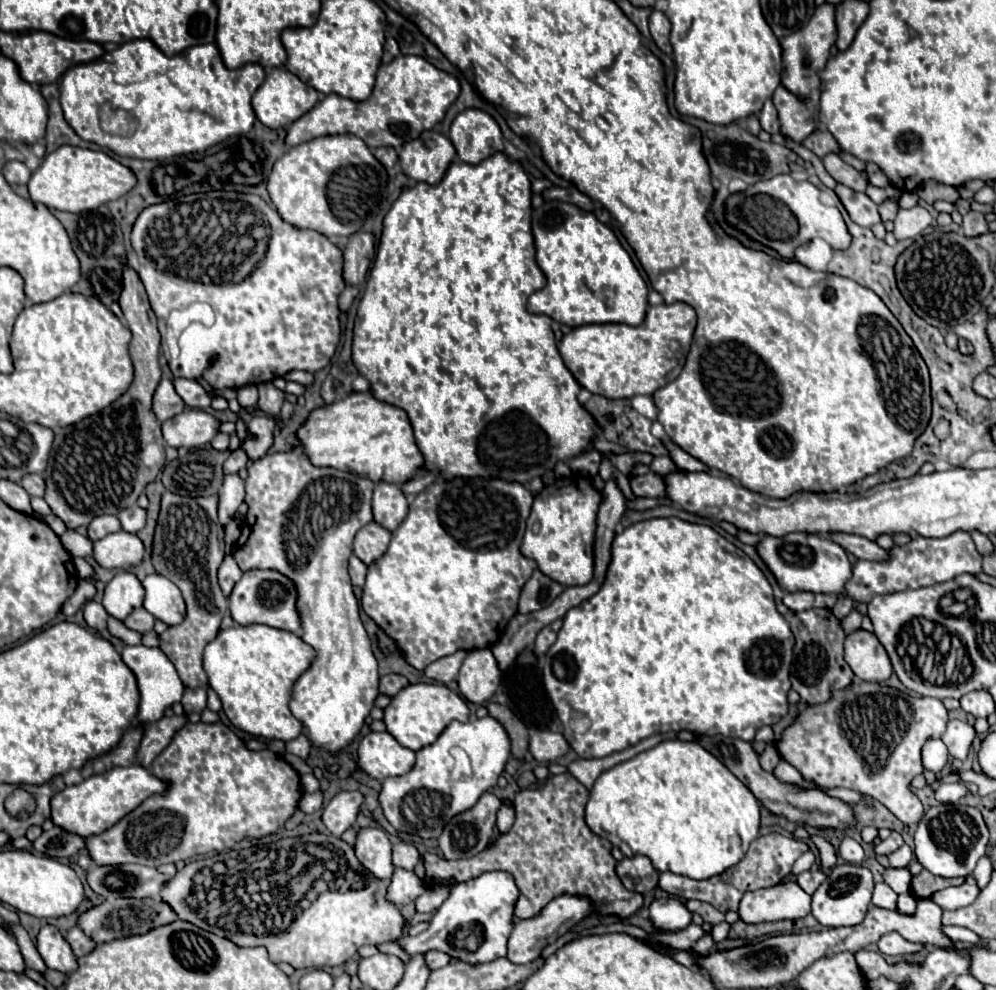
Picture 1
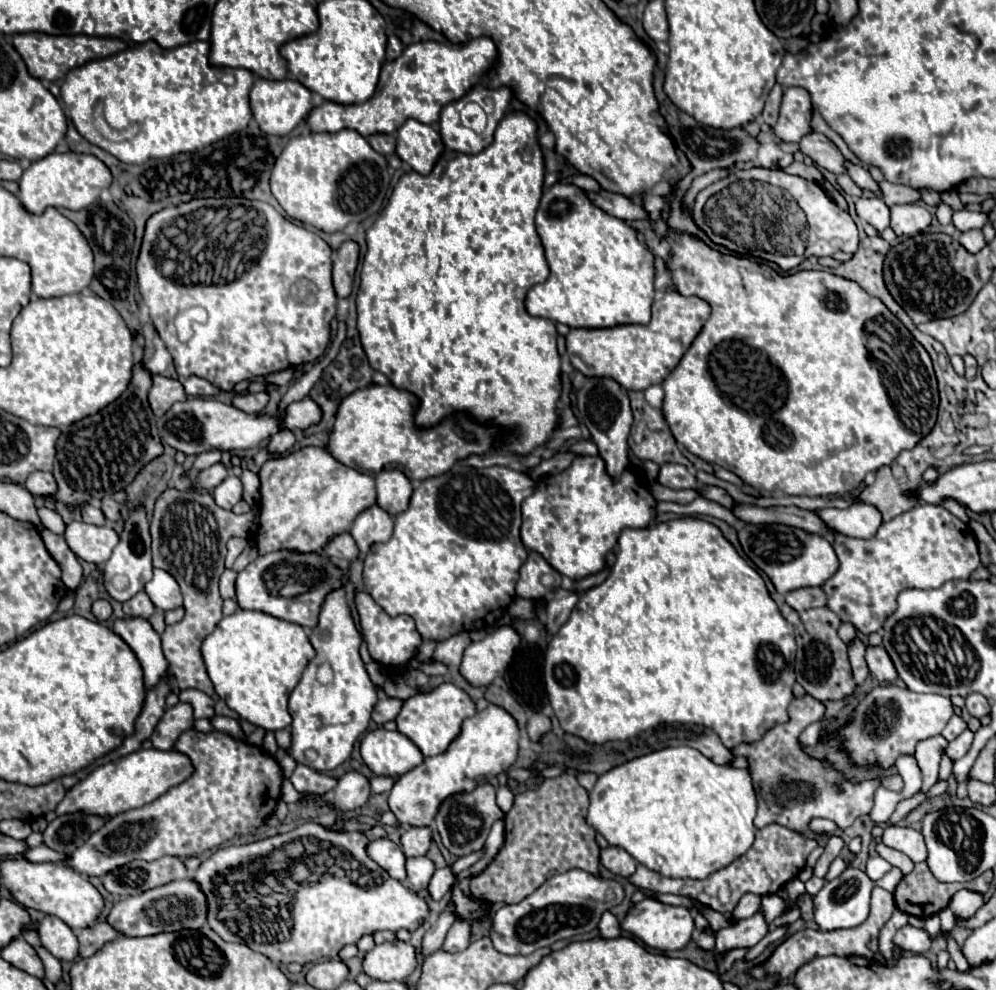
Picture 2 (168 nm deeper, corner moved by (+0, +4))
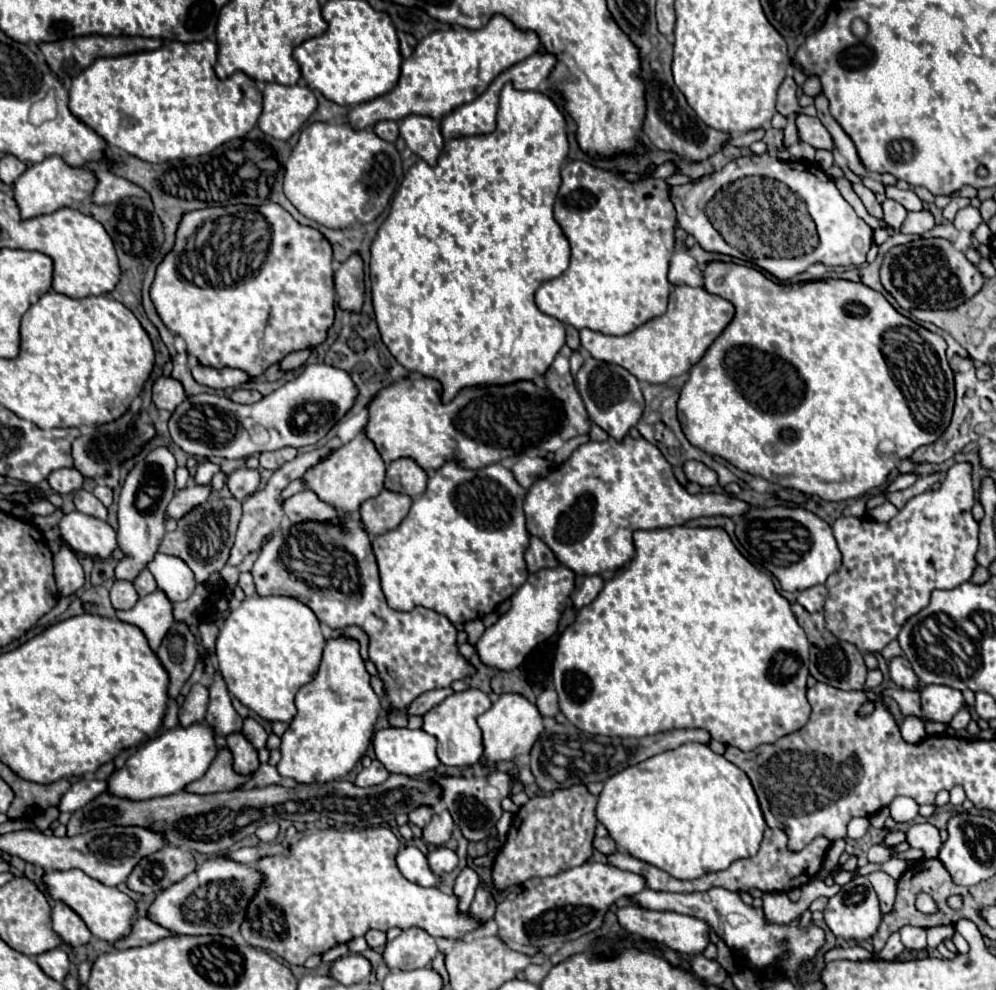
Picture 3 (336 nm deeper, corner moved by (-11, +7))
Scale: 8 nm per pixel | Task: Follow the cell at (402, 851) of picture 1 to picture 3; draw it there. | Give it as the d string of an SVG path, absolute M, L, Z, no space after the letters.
M443 809L443 813L435 813L431 823L423 827L423 841L427 845L443 845L445 841L449 841L453 827L455 825L449 811Z

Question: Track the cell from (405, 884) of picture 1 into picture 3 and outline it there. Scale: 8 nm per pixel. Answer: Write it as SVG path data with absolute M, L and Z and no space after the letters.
M437 847L427 853L427 863L429 863L431 871L437 877L441 877L445 873L451 873L457 867L457 855L447 847Z

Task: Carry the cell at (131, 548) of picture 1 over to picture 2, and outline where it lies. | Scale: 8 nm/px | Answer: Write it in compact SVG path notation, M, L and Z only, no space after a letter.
M70 522L64 530L64 540L68 548L86 562L104 564L114 546L118 544L118 534L110 526L94 526L86 522Z

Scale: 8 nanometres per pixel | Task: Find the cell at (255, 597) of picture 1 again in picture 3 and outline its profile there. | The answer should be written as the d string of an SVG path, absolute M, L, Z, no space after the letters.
M343 515L349 531L343 535L339 529L323 523L301 523L293 525L289 531L277 531L271 535L271 539L261 547L259 559L255 561L251 575L255 581L257 595L269 597L269 595L283 595L283 597L293 597L301 603L305 603L321 623L329 625L331 629L339 627L349 627L349 625L359 625L367 631L369 635L369 659L377 665L379 677L383 679L387 687L387 701L393 707L393 713L389 715L389 723L393 727L405 727L407 725L407 705L421 693L439 689L439 687L449 687L451 681L463 679L469 673L473 673L473 667L459 655L455 647L455 637L457 631L453 623L439 615L437 611L425 609L425 607L415 607L409 613L393 611L385 595L381 591L379 583L379 573L377 573L377 563L375 555L371 551L371 541L365 529L353 521L349 515Z

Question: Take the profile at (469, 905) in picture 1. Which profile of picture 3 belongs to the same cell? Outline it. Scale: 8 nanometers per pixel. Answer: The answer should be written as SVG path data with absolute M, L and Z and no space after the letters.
M369 931L369 933L365 935L365 939L367 939L367 943L369 943L371 949L383 947L383 945L387 943L387 935L385 935L383 931Z

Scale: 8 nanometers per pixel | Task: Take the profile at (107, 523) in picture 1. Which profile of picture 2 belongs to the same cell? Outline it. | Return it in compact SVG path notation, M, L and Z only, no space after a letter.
M92 504L80 506L80 514L82 514L82 520L88 522L88 524L96 524L96 526L104 526L106 524L106 518L104 518L102 510L92 506Z

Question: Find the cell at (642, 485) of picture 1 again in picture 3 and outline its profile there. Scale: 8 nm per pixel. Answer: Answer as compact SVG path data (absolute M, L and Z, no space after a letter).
M689 461L689 463L683 463L683 473L689 481L693 483L699 483L701 487L711 487L711 485L717 485L717 473L713 469L709 469L707 465L699 463L699 461Z

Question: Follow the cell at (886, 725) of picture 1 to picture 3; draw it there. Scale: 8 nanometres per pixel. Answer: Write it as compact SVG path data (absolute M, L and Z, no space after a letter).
M931 685L921 691L921 721L949 725L963 705L961 691L945 685Z

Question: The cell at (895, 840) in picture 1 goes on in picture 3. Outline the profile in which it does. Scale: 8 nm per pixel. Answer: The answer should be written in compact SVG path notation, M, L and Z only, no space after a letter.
M915 823L907 829L905 835L911 847L923 851L925 859L935 859L939 855L941 837L939 837L939 829L933 827L931 823Z

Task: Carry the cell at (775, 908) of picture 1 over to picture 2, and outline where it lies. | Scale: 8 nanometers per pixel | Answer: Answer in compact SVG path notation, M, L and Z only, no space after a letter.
M746 894L746 896L742 896L742 900L738 902L738 906L734 908L734 918L736 918L736 920L750 918L758 908L760 908L760 898L756 896L756 900L754 900L752 894Z

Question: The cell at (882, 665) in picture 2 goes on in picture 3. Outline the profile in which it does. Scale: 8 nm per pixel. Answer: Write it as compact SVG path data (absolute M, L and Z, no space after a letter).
M893 657L889 661L889 671L891 671L891 679L899 687L903 687L903 689L915 689L917 687L917 675L913 673L907 657Z

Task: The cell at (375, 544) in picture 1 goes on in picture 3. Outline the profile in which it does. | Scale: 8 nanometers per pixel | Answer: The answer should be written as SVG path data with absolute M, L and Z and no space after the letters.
M383 489L377 497L361 505L359 513L361 513L363 529L369 535L383 535L385 531L393 531L393 527L399 527L401 519L405 519L409 507L411 507L409 495Z

